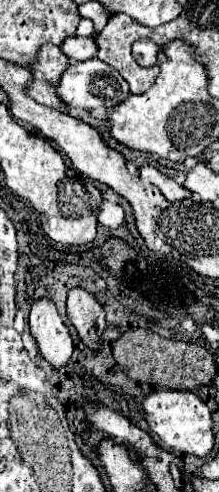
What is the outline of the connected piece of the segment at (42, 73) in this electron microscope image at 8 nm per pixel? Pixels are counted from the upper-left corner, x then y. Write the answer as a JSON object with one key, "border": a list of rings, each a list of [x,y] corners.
{"border":[[[47,45],[39,49],[39,59],[33,71],[33,83],[29,85],[27,93],[39,101],[41,105],[59,109],[59,111],[69,111],[69,107],[63,103],[63,99],[57,95],[57,85],[61,81],[63,71],[69,67],[69,57],[57,47],[57,45]]]}

